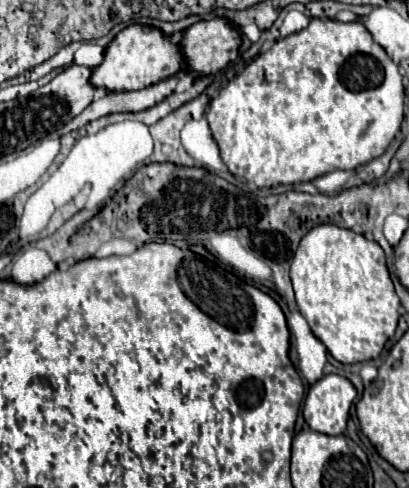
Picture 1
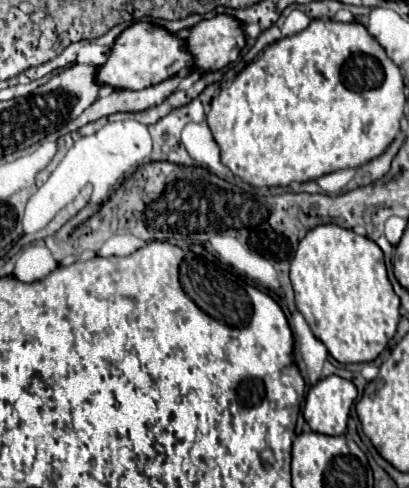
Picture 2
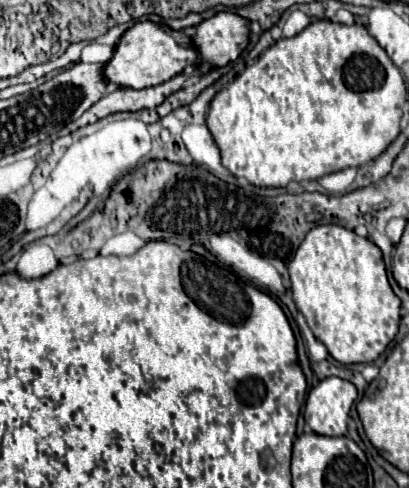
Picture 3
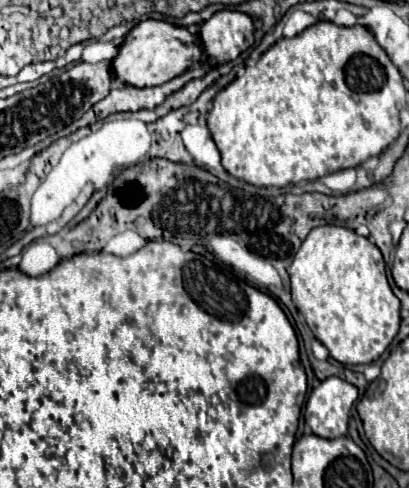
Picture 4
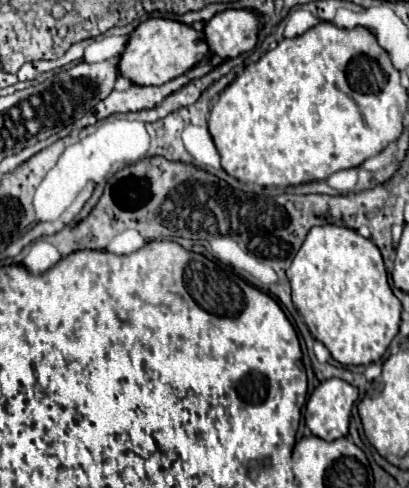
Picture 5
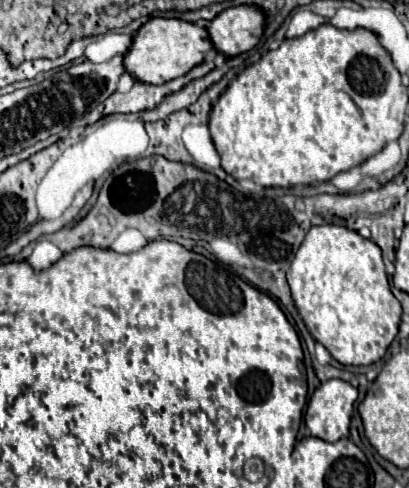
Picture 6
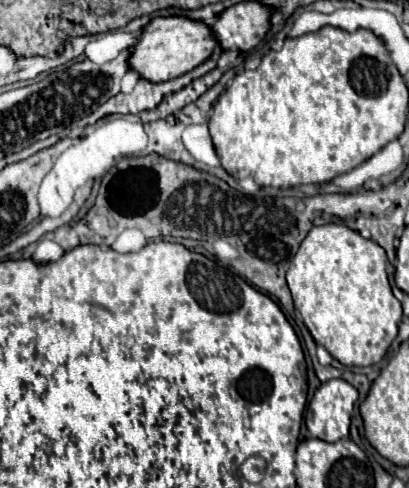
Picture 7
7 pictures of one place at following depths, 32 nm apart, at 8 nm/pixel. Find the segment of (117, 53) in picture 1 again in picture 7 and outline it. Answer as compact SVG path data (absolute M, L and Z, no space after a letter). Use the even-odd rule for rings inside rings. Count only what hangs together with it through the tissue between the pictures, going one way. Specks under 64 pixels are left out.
M184 16L152 18L142 28L140 40L136 40L136 44L132 46L128 66L148 82L166 82L200 66L212 54L214 48L216 48L216 40L210 28L202 22L194 22Z

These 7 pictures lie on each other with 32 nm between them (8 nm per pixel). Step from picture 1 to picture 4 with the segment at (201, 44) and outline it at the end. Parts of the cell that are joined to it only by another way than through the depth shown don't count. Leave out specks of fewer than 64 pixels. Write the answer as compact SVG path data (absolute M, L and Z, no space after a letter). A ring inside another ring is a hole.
M222 10L200 24L198 36L204 56L216 64L226 64L254 44L252 18L236 10Z

